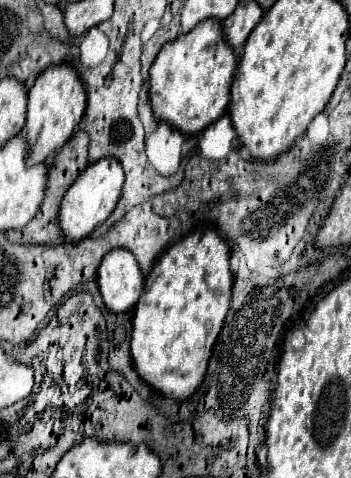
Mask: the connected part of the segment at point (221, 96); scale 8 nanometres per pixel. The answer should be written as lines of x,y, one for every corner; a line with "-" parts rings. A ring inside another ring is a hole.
203,20
203,24
197,24
189,34
169,42
149,70
149,98
155,120
167,122
183,134
203,132
227,112
235,68
237,58
233,48
223,40
217,20

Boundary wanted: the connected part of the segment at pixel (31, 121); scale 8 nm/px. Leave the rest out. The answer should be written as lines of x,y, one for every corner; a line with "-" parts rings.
59,64
47,68
29,90
29,104
27,104
27,124
25,124
25,140
31,150
31,162
41,164
49,162
53,154
73,136
77,124
83,118
87,106
87,94
83,80
69,64

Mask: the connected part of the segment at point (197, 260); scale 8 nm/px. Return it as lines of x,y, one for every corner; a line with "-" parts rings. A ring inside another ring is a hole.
217,230
189,232
157,260
145,294
135,306
131,334
133,366
151,388
173,400
187,400
195,394
227,316
231,286
229,246

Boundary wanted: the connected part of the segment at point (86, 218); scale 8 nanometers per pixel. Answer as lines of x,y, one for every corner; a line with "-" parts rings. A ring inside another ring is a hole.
103,158
103,160
97,160
95,164
89,164
79,174
79,180
75,180
75,184
71,184
71,188
65,192
65,196
61,200
61,206
59,206
61,234
69,242
79,242
79,240
87,238
115,210
119,196
121,196
121,186
123,186
123,168
121,168
119,160

